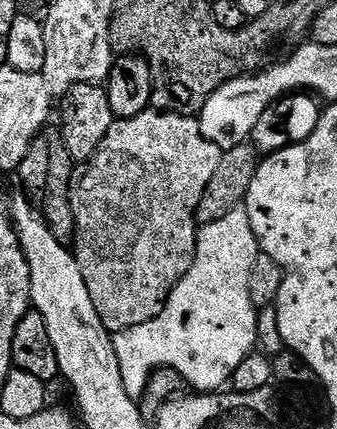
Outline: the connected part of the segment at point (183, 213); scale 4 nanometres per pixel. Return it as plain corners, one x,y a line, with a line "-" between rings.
147,110
136,118
127,120
115,120
114,125
108,130
107,137
101,142
99,149
92,154
86,163
79,163
74,169
74,177
70,179
70,201
72,202
72,214
76,218
76,230
72,251
80,270
84,274
84,286
88,286
88,294
92,294
92,302
100,314
100,322
112,334
128,330
132,326
144,326
144,322
152,322
164,310
172,290
192,270
196,258
196,242
198,241
198,207
200,198
204,198
204,190
208,190
208,182
212,182
212,174
216,166
220,166
220,158
223,149
208,142
200,130
197,119
190,114
176,112
160,112

